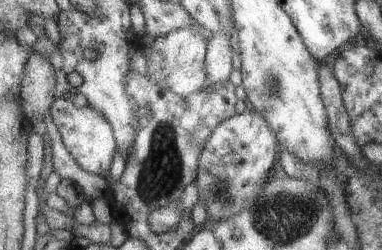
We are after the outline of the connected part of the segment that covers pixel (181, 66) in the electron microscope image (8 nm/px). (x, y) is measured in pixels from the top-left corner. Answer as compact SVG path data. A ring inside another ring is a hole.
M199 24L189 25L170 35L159 37L152 45L151 53L146 57L150 79L161 88L169 89L186 98L206 88L209 77L207 69L209 41L199 33L199 27Z

